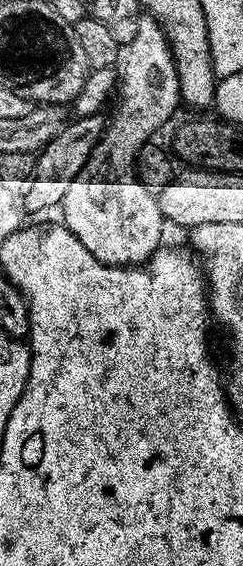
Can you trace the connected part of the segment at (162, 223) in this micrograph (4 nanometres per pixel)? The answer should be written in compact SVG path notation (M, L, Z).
M143 16L139 20L135 40L124 51L115 102L116 98L113 119L102 129L97 147L79 176L65 185L59 213L79 244L104 266L140 266L162 245L161 229L166 229L167 223L159 212L156 193L137 179L137 154L182 105L177 61L154 18Z

